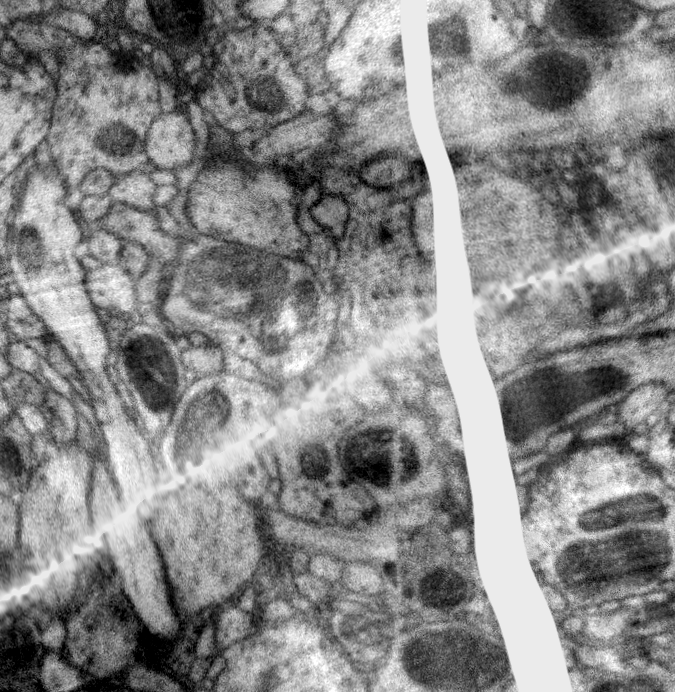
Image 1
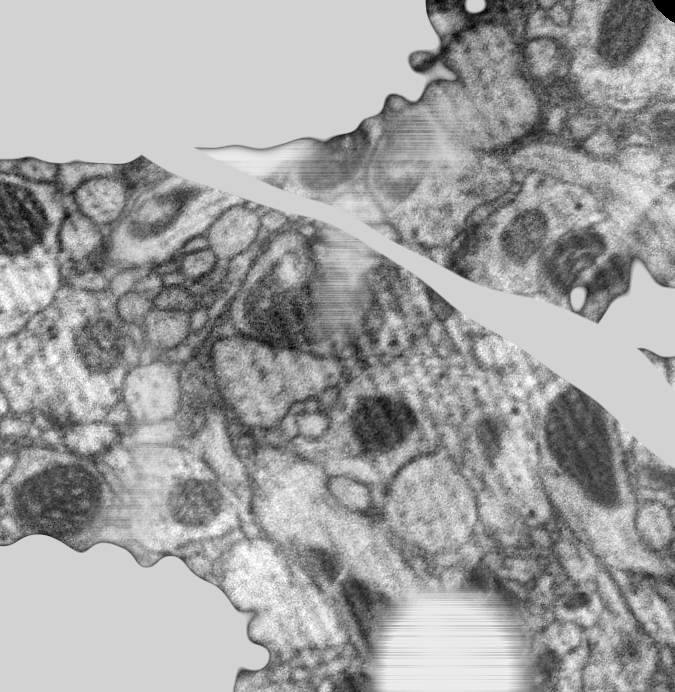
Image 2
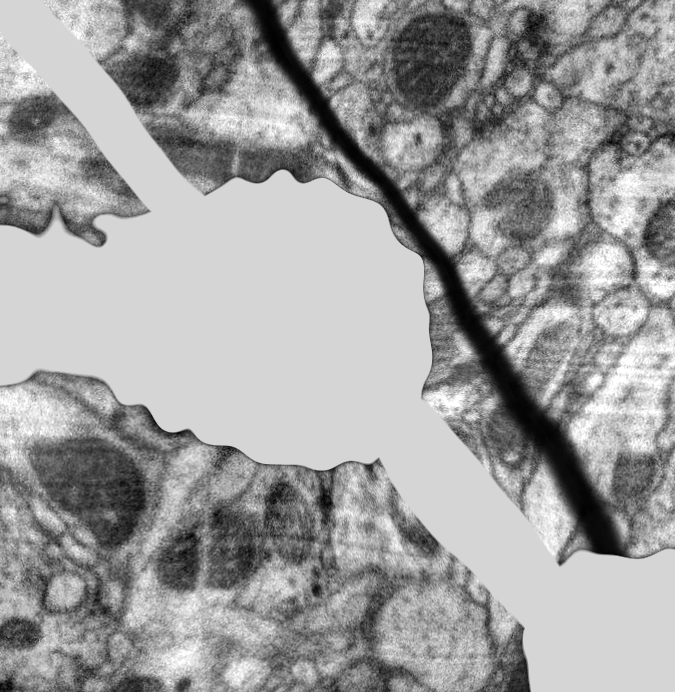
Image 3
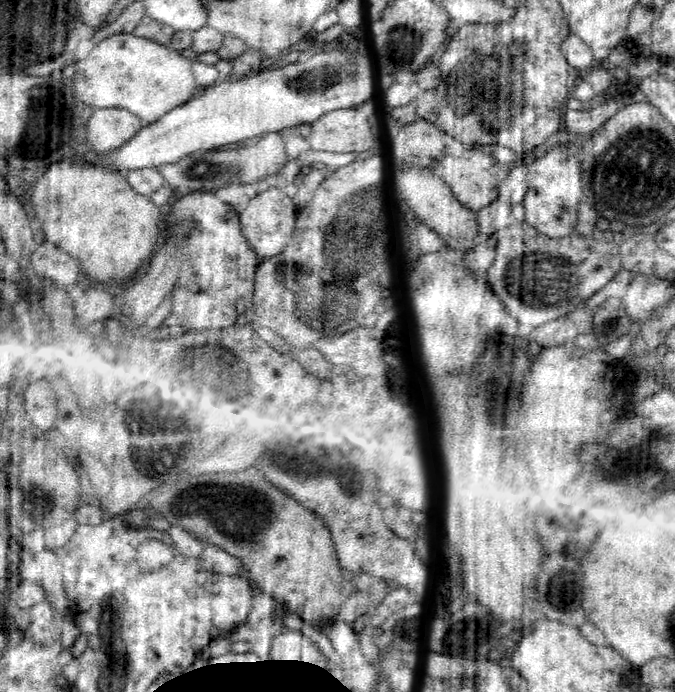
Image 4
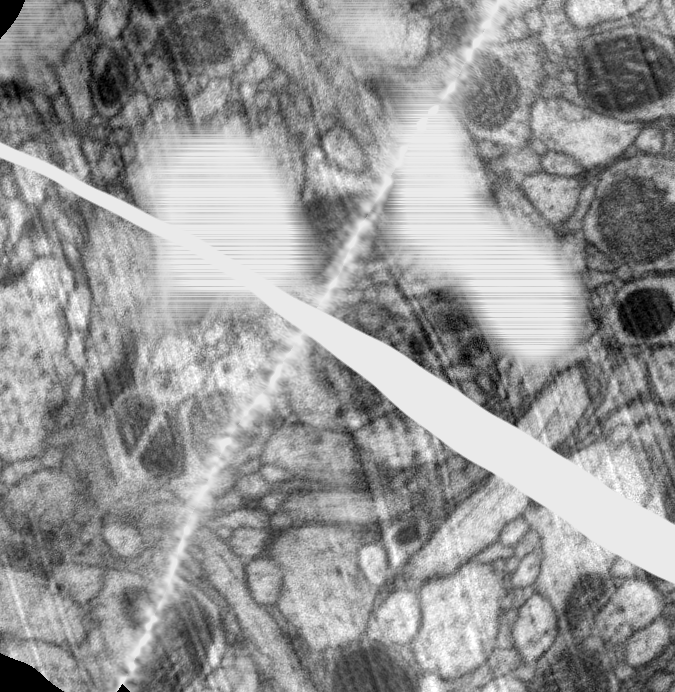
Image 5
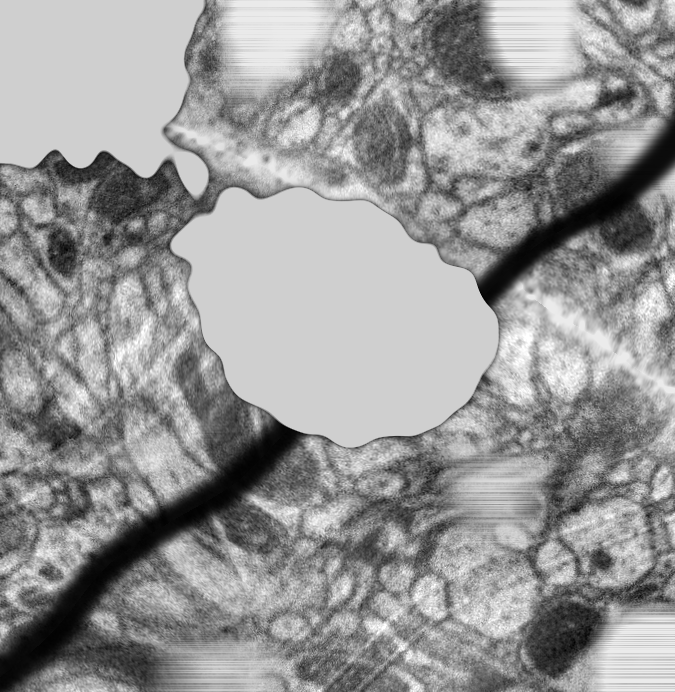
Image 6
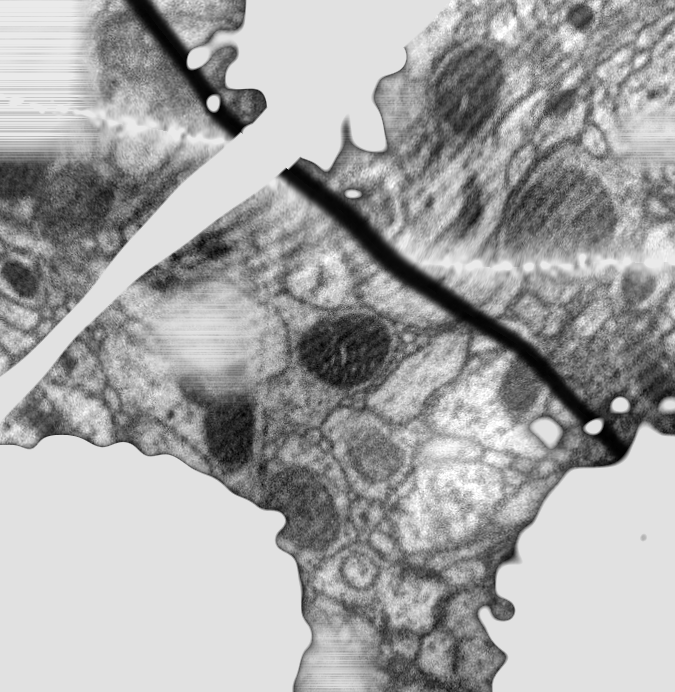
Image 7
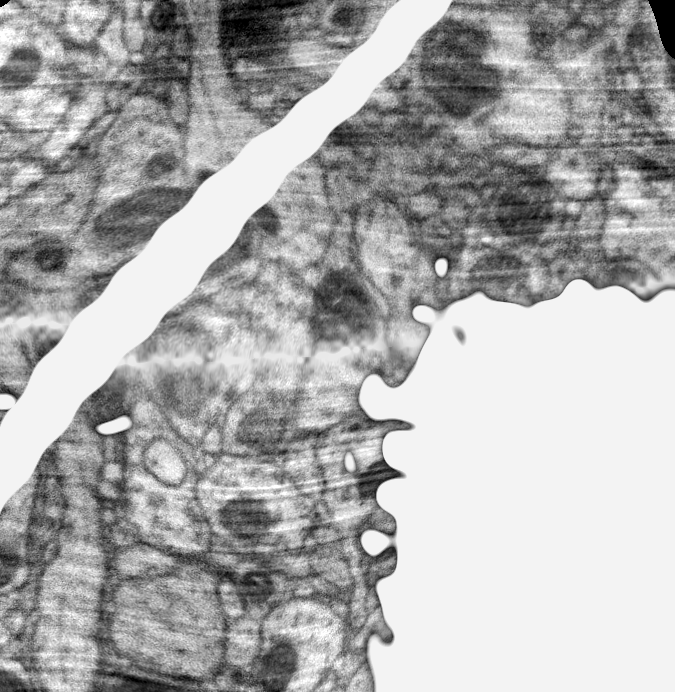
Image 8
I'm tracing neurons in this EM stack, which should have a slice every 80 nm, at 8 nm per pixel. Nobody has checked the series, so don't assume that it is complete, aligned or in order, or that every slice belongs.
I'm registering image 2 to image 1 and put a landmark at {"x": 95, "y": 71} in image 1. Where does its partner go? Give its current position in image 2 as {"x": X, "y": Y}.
{"x": 33, "y": 377}

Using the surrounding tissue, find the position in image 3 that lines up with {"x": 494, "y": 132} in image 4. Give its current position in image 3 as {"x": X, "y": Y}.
{"x": 478, "y": 201}

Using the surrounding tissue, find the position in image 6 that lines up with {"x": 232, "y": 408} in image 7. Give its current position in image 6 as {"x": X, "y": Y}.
{"x": 227, "y": 417}

